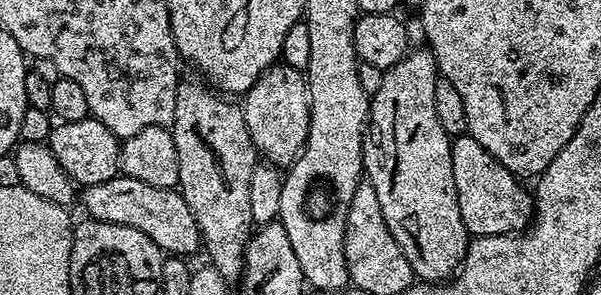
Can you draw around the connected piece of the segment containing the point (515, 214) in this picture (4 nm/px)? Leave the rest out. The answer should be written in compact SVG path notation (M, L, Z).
M468 133L458 135L452 140L453 148L451 149L451 169L455 172L455 193L459 197L459 214L463 216L463 225L469 230L470 236L479 235L512 235L520 233L529 226L533 212L535 210L535 199L525 187L521 187L522 180L516 175L512 175L506 167L479 141L475 141Z

